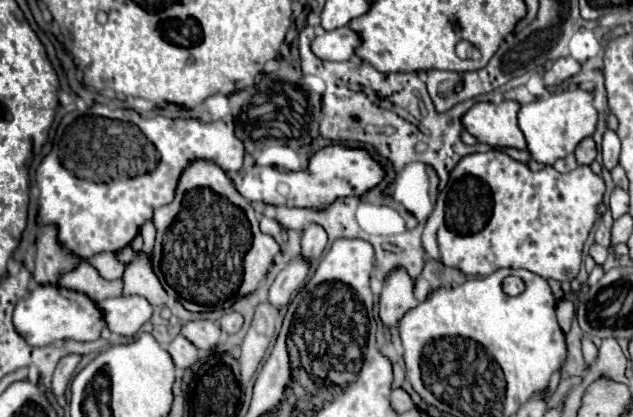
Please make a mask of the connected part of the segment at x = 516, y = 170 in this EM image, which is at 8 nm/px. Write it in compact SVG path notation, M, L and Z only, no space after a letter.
M500 150L484 154L474 152L464 156L450 172L450 182L438 192L434 212L424 226L426 252L450 268L458 268L470 276L488 276L498 268L526 268L546 280L572 282L582 264L584 242L598 218L598 204L604 196L604 180L590 166L578 166L572 172L560 174L552 166L538 172L510 158Z

